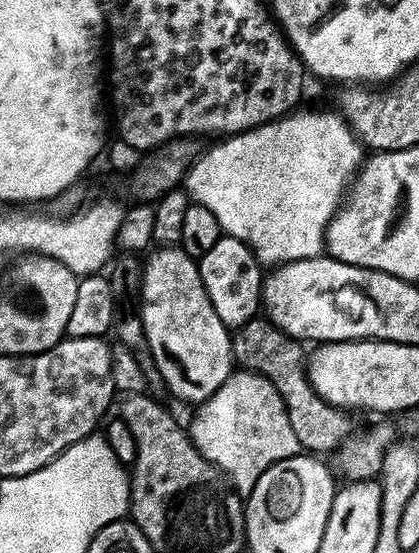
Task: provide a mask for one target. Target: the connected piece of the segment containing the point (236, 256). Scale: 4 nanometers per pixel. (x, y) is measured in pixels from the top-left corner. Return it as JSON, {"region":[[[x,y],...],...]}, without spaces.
{"region":[[[222,235],[218,243],[214,243],[210,251],[206,251],[206,255],[198,258],[198,264],[210,303],[214,303],[214,311],[218,311],[218,319],[222,319],[227,329],[235,331],[241,329],[246,322],[257,320],[262,309],[262,266],[249,245],[233,237]]]}

